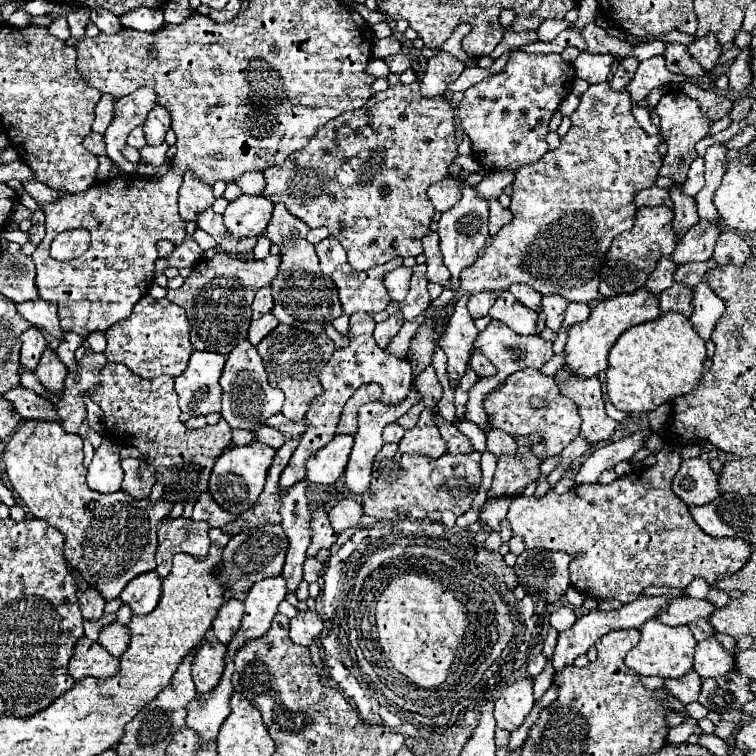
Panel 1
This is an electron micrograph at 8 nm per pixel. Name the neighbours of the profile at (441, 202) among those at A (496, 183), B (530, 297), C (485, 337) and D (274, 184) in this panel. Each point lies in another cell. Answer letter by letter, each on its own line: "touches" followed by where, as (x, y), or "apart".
A: apart
B: apart
C: apart
D: touches (427, 190)

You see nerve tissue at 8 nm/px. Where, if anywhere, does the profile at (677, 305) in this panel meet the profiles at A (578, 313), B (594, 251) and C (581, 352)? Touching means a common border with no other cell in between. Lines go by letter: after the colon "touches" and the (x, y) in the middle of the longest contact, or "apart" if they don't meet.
A: apart
B: apart
C: touches (658, 304)

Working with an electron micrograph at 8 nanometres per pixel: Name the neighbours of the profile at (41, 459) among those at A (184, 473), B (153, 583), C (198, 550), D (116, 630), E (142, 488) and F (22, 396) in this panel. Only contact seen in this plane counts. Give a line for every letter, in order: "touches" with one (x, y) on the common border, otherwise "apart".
A: touches (168, 498)
B: touches (135, 578)
C: touches (157, 541)
D: apart
E: touches (133, 495)
F: touches (42, 421)

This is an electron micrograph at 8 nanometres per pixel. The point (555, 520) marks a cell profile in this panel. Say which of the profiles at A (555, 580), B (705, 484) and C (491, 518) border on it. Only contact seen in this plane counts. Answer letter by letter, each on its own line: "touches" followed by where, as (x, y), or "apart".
A: touches (561, 551)
B: touches (672, 487)
C: touches (509, 507)

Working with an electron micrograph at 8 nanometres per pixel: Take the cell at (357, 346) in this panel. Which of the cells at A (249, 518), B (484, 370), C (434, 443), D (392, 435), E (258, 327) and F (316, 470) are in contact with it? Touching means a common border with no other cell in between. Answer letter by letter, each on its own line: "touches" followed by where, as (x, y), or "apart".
A: touches (285, 466)
B: apart
C: apart
D: apart
E: apart
F: touches (316, 451)

